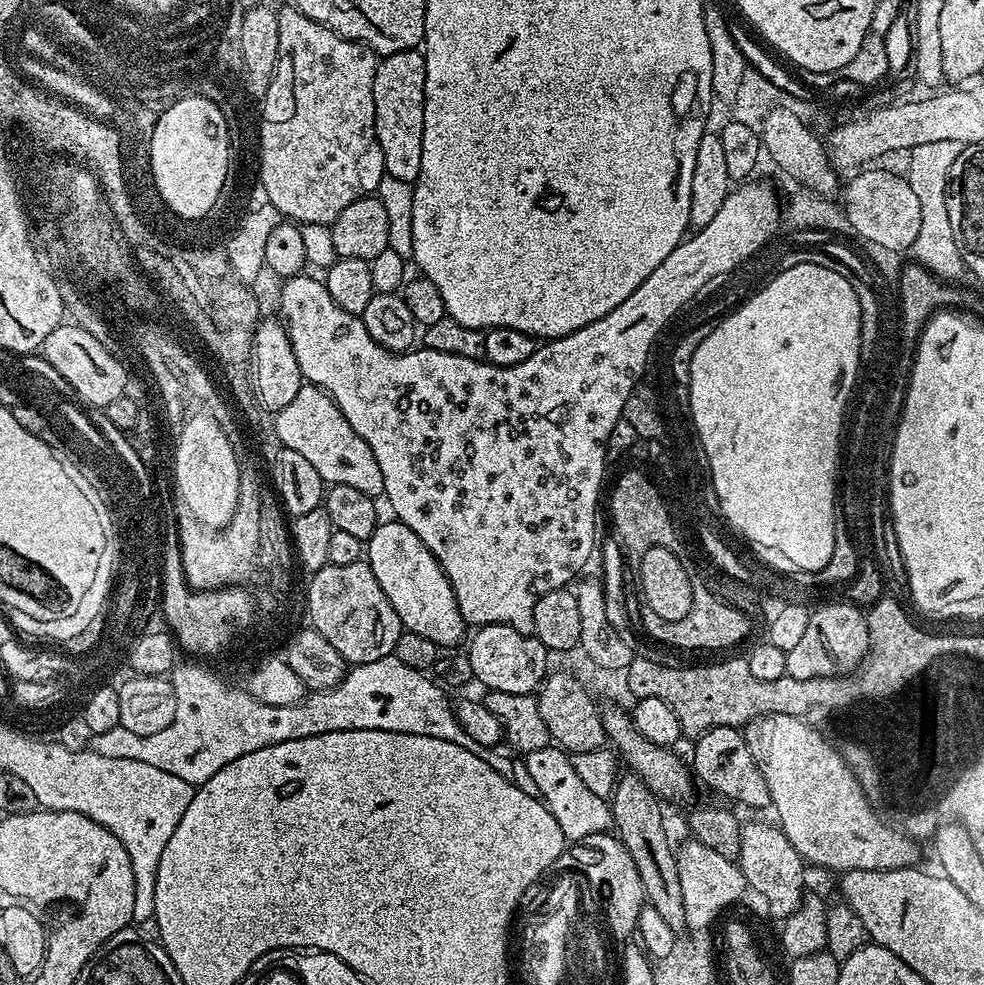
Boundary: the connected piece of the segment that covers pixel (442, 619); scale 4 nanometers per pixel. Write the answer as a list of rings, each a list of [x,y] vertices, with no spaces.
[[[395,518],[377,523],[372,537],[366,542],[366,562],[374,570],[382,594],[390,598],[390,606],[398,610],[400,627],[405,632],[422,634],[441,649],[452,650],[460,639],[465,639],[466,625],[458,608],[452,584],[436,561],[436,555],[424,545],[422,538]]]

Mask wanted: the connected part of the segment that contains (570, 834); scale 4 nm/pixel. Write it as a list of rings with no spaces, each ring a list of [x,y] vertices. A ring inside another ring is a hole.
[[[549,746],[527,753],[526,760],[528,776],[533,784],[531,787],[538,793],[544,805],[554,812],[554,822],[558,822],[565,841],[575,842],[590,834],[607,832],[613,827],[609,801],[598,798],[598,794],[590,794],[590,789],[582,782],[582,778],[578,778],[578,773],[574,770],[571,755],[564,749]]]

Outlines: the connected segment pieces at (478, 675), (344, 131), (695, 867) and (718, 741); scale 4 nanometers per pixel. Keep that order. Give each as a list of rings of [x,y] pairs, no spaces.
[[[482,624],[467,641],[466,655],[475,683],[485,684],[488,692],[531,696],[550,671],[550,653],[536,636],[514,630],[508,624]]]
[[[281,7],[277,11],[276,17],[278,18],[276,73],[272,76],[269,89],[266,90],[264,103],[258,112],[259,118],[264,119],[261,124],[258,124],[258,139],[260,138],[258,146],[261,150],[269,151],[268,155],[264,157],[263,166],[258,168],[260,184],[264,187],[263,199],[274,205],[280,211],[281,217],[301,226],[309,226],[308,224],[330,226],[336,221],[338,214],[342,214],[342,210],[346,210],[346,206],[350,206],[350,202],[363,196],[373,195],[380,187],[380,180],[386,175],[382,150],[378,146],[378,138],[376,137],[376,115],[374,114],[374,94],[372,93],[378,57],[372,49],[357,44],[355,40],[347,40],[346,37],[339,36],[338,33],[323,28],[318,22],[306,18],[306,14],[302,14],[297,8]]]
[[[688,838],[684,845],[679,845],[676,852],[676,865],[678,866],[678,882],[682,882],[682,906],[686,906],[686,922],[690,922],[693,930],[704,930],[707,924],[719,914],[723,908],[728,908],[743,892],[746,892],[746,883],[740,866],[736,862],[722,858],[714,850],[707,849],[693,838]]]
[[[730,726],[711,728],[695,737],[693,744],[696,745],[692,748],[690,768],[699,783],[701,780],[710,791],[748,808],[767,809],[771,805],[770,786],[766,786],[766,778],[762,778],[762,770],[758,770],[758,762],[754,762],[754,754],[750,754],[750,746],[746,746],[741,729]]]

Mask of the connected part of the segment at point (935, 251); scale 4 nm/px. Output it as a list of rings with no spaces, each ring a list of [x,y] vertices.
[[[952,140],[941,144],[923,144],[907,153],[908,172],[906,179],[910,190],[918,197],[922,205],[922,227],[918,229],[918,238],[914,238],[910,253],[915,263],[930,270],[939,280],[949,282],[963,281],[966,276],[964,259],[958,250],[958,242],[954,242],[954,226],[950,226],[950,210],[946,210],[948,197],[948,175],[958,158],[961,145]]]

